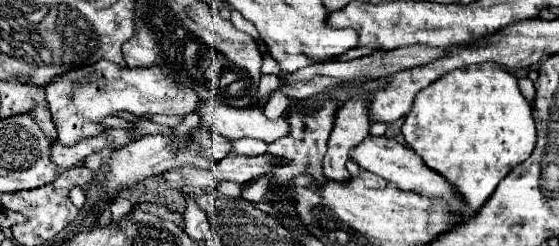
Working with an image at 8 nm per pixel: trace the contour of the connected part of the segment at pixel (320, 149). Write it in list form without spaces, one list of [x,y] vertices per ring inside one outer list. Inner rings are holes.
[[[326,103],[326,107],[322,107],[322,111],[314,111],[314,115],[284,115],[284,117],[290,123],[290,135],[276,139],[276,143],[268,145],[268,153],[278,155],[282,159],[282,167],[276,173],[272,173],[270,181],[286,185],[304,171],[308,171],[316,181],[322,181],[324,179],[322,157],[326,153],[326,141],[328,141],[328,135],[334,125],[334,117],[336,117],[334,107]]]

